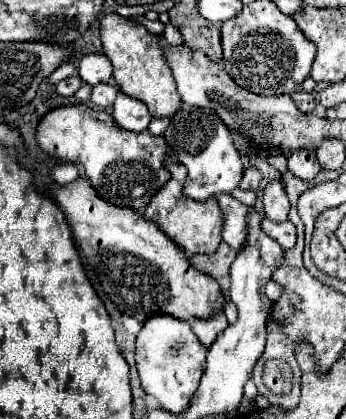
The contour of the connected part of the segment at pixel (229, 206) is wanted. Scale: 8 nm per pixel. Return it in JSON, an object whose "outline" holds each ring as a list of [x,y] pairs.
{"outline":[[[217,195],[215,197],[223,215],[225,215],[225,227],[223,227],[223,241],[229,243],[237,253],[241,247],[245,247],[245,235],[247,233],[247,215],[249,207],[237,201],[233,195]]]}

